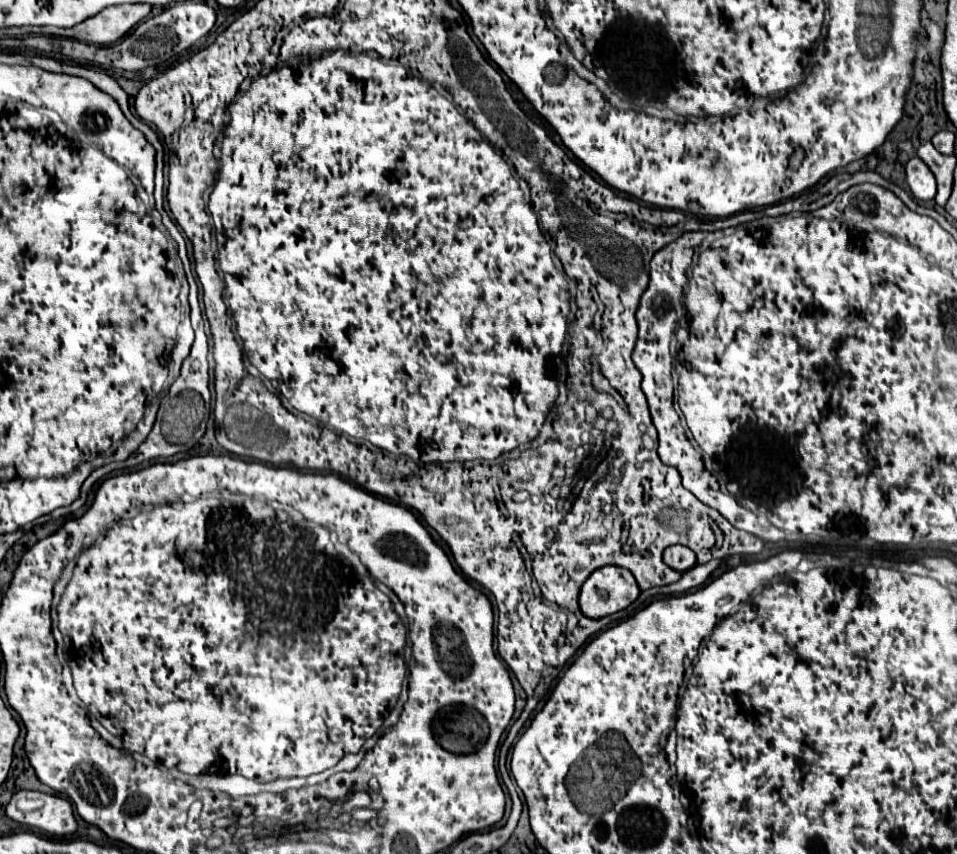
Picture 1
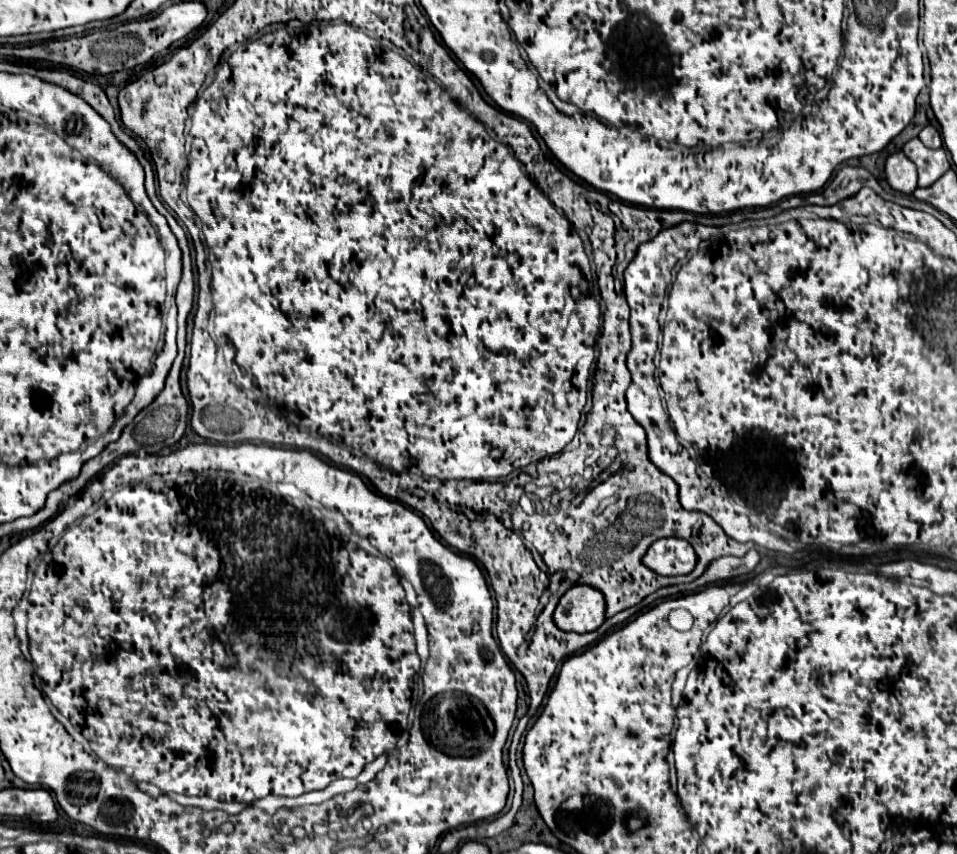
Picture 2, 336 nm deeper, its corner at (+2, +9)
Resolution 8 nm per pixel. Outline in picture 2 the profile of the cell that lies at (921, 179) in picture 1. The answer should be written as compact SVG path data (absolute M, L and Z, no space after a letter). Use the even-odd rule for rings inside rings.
M902 151L890 155L886 161L886 181L890 183L892 189L912 195L914 189L918 187L916 165Z

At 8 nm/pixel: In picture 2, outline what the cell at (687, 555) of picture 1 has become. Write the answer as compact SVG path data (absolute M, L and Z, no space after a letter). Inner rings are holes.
M658 539L644 555L644 565L660 575L686 575L696 565L696 553L686 539Z

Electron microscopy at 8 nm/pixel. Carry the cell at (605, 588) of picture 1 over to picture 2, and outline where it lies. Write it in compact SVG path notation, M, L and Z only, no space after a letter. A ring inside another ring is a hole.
M574 585L562 595L554 621L560 629L574 633L596 631L606 621L606 599L592 585Z

